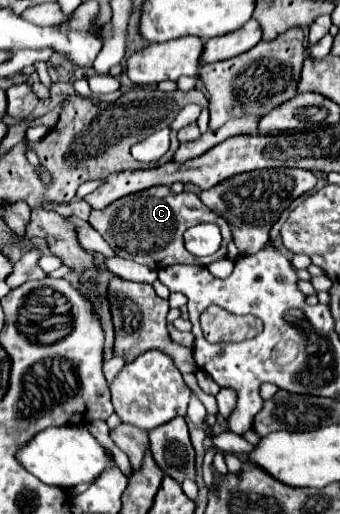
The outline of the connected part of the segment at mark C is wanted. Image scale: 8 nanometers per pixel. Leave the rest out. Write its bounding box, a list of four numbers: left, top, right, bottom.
[89,185,231,271]

